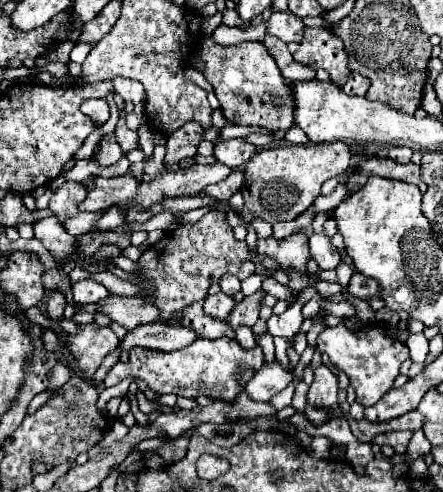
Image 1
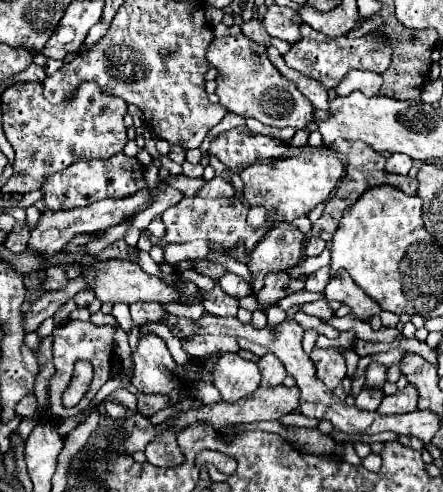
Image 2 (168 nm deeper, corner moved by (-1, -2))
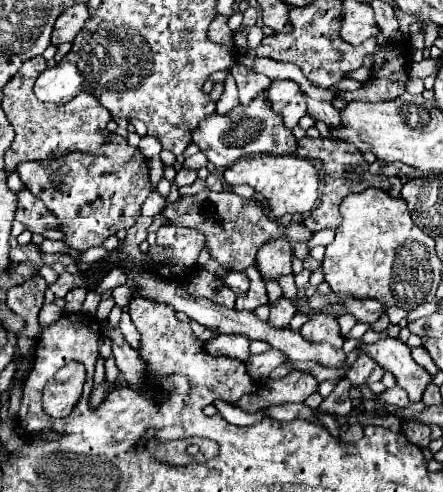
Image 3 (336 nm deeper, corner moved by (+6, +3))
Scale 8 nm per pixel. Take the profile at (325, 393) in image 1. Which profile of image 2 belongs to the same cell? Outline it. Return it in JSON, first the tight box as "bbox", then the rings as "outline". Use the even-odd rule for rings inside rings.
{"bbox":[311,348,347,390],"outline":[[[313,348],[311,360],[313,360],[315,368],[317,368],[317,378],[329,390],[335,390],[341,384],[341,380],[345,378],[345,374],[347,374],[343,356],[339,356],[339,352],[333,350],[333,348],[327,348],[327,350]]]}

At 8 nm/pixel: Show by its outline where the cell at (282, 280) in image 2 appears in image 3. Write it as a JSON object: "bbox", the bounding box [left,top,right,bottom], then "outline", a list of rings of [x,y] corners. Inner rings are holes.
{"bbox":[256,237,292,279],"outline":[[[284,237],[266,241],[258,249],[258,255],[256,255],[258,271],[264,277],[270,277],[270,279],[276,279],[280,275],[292,273],[290,261],[292,261],[292,247],[290,247],[290,243]]]}

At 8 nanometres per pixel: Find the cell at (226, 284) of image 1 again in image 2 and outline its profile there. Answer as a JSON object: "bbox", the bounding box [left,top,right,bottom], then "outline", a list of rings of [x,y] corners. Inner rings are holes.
{"bbox":[219,274,251,298],"outline":[[[225,274],[219,280],[219,286],[223,288],[225,294],[229,294],[233,298],[243,298],[243,296],[251,294],[251,286],[241,276],[235,276],[235,274]]]}

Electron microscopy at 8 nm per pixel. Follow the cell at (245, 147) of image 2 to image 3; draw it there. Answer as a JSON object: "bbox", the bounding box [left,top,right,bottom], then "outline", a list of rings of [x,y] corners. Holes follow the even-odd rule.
{"bbox":[192,93,296,167],"outline":[[[258,93],[250,105],[238,105],[226,115],[212,113],[192,129],[192,141],[208,157],[214,167],[230,167],[240,157],[250,153],[272,153],[272,155],[292,155],[296,149],[296,137],[292,129],[284,127],[282,115],[276,115],[268,105],[268,97]]]}

